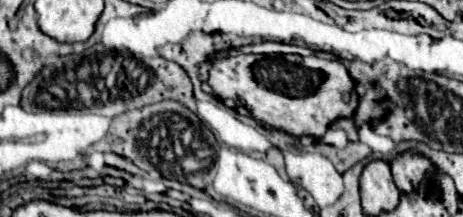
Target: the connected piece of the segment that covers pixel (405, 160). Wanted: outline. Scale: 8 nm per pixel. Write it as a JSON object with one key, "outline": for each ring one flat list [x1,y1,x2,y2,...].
{"outline":[[406,153,396,157,390,163,390,167,392,167,394,183,400,189,400,193,416,191,420,187,420,181,424,179,424,173,428,173,428,169,434,169,430,159,416,153]]}

